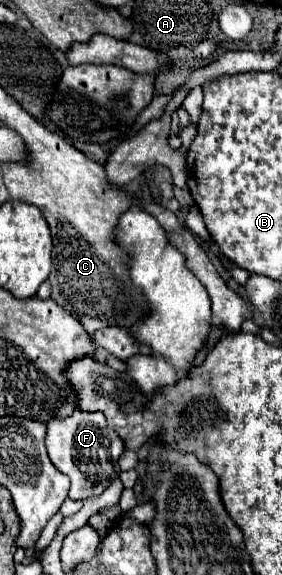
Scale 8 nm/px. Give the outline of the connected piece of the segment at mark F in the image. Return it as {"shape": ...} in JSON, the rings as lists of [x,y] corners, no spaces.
{"shape":[[[75,411],[75,415],[67,419],[51,419],[51,423],[47,423],[47,453],[51,463],[71,479],[69,497],[89,499],[101,495],[111,481],[119,477],[123,441],[107,425],[103,415]]]}

